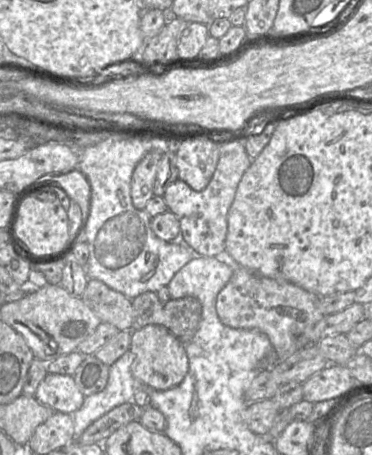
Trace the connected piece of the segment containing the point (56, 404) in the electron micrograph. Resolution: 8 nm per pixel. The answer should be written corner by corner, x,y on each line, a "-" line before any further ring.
48,373
38,385
35,398
56,412
73,414
82,406
85,395
76,386
73,375

